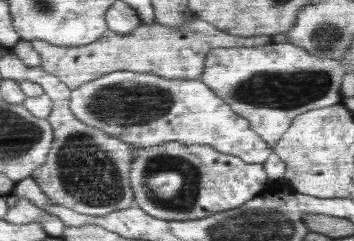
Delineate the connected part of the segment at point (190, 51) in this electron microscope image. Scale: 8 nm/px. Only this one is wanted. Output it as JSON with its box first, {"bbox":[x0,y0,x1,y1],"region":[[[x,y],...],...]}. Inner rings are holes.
{"bbox":[31,16,272,90],"region":[[[193,16],[183,29],[154,23],[149,27],[141,25],[127,35],[119,35],[107,30],[99,40],[84,46],[61,47],[43,40],[33,40],[31,47],[40,54],[40,68],[73,90],[108,73],[118,71],[150,73],[163,79],[199,79],[204,74],[207,54],[215,48],[261,48],[272,43],[271,35],[234,36]]]}

